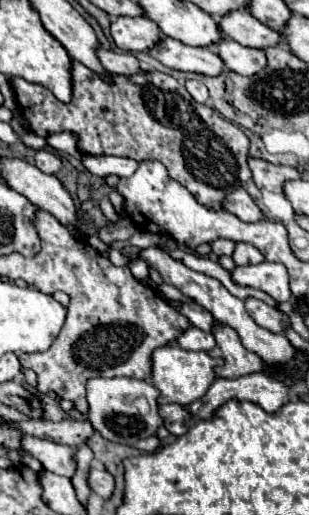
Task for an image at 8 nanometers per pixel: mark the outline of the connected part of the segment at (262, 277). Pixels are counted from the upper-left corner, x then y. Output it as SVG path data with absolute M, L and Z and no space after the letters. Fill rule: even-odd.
M264 261L260 265L236 267L232 271L232 279L238 285L248 285L248 287L254 287L254 289L268 293L278 303L292 299L292 291L290 291L290 283L288 283L288 271L282 263Z

